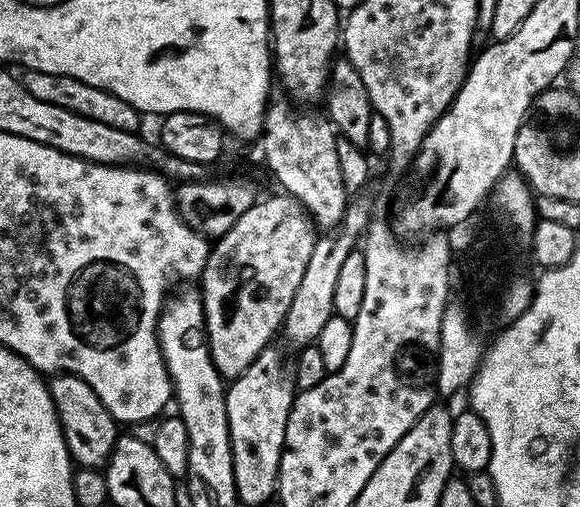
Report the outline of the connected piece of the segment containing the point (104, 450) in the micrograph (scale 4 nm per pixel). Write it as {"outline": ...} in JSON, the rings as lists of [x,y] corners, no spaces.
{"outline":[[[58,374],[47,382],[51,400],[57,406],[57,415],[69,457],[78,467],[92,466],[101,468],[108,463],[119,437],[119,423],[113,419],[111,412],[103,408],[103,400],[95,396],[91,384],[74,374]]]}

